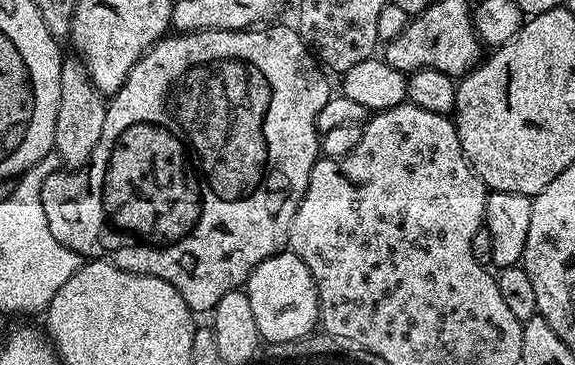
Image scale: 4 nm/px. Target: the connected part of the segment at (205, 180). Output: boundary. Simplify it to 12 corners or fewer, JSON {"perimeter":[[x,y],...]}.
{"perimeter":[[172,32],[41,207],[195,315],[287,249],[328,74]]}

